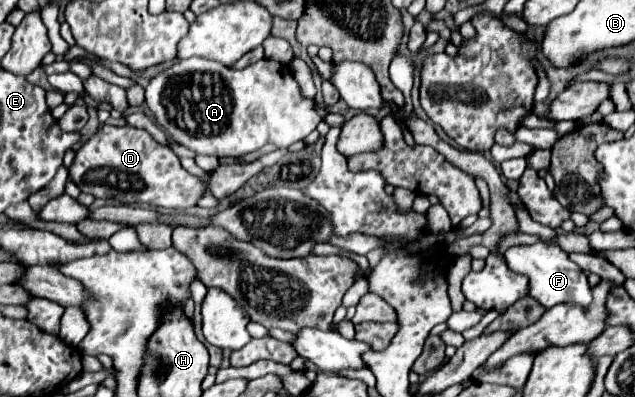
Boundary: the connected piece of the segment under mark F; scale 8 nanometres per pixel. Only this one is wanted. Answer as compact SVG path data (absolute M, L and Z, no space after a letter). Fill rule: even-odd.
M536 242L532 246L514 246L506 250L504 258L510 270L526 274L530 278L530 296L538 300L544 308L552 308L560 302L574 302L586 308L592 302L592 290L586 274L568 258L568 254L560 246L544 242Z

